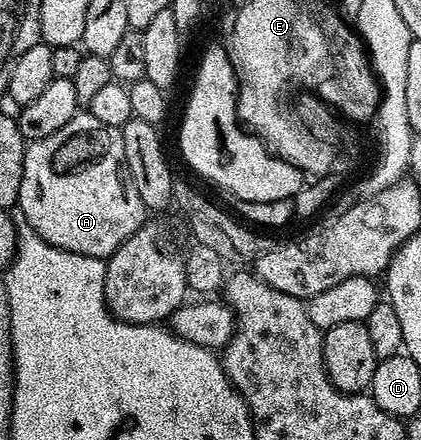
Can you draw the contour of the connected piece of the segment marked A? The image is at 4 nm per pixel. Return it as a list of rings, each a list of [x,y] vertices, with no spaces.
[[[78,111],[59,131],[25,146],[23,179],[19,183],[16,208],[42,239],[60,249],[107,259],[125,240],[146,224],[147,210],[125,162],[120,129],[99,123],[88,111]]]

